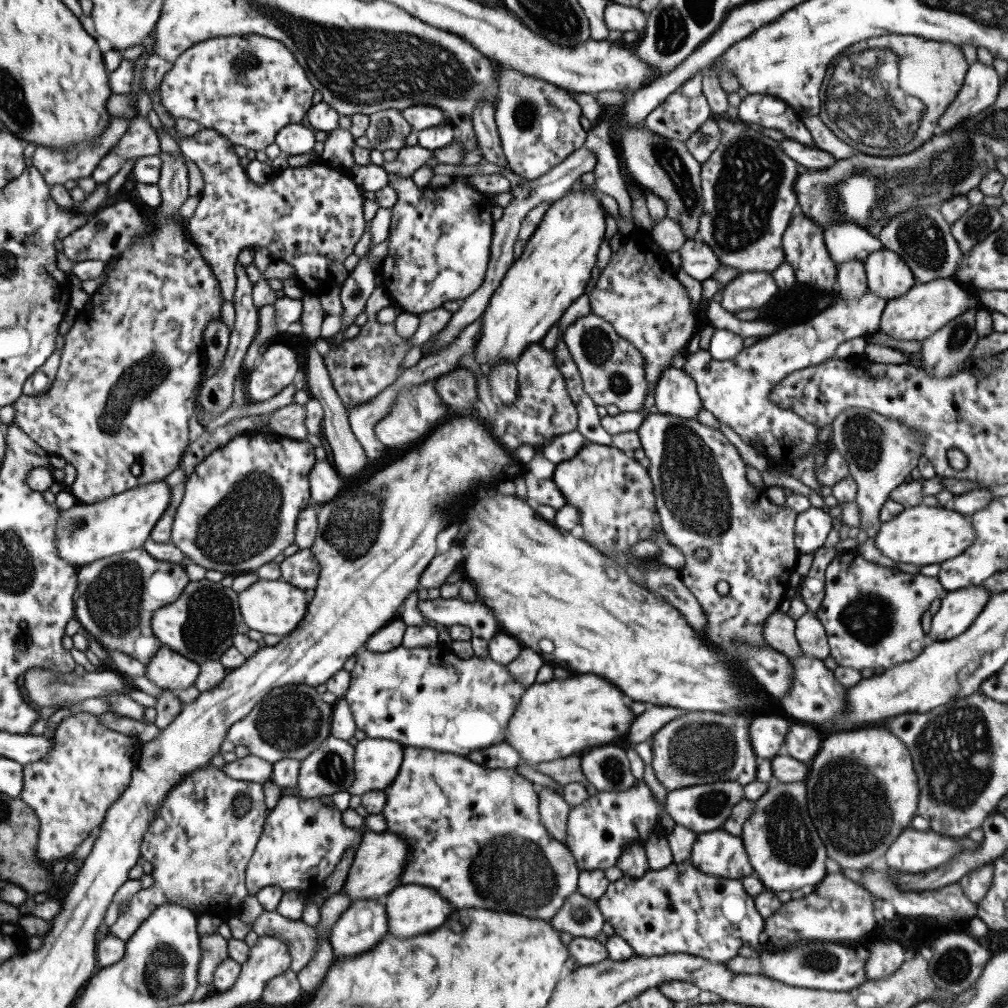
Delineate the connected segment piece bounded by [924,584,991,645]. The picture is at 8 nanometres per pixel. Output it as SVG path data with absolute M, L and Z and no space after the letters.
M981 584L969 586L967 588L959 588L955 591L946 591L939 600L939 608L932 615L931 624L929 624L929 632L925 634L925 645L933 642L949 640L960 635L973 623L973 620L981 613L981 609L985 607L989 592Z

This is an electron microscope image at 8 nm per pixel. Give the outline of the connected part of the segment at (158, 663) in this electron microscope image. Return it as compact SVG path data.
M161 645L155 655L145 663L145 678L162 689L184 689L193 685L199 665L187 657Z

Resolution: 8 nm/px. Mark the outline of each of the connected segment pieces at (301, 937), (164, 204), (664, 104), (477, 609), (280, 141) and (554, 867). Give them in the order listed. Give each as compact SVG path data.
M261 911L253 920L251 931L262 937L281 937L287 943L290 955L289 969L297 973L317 951L317 930L303 921L289 920L275 911Z
M159 152L157 155L161 158L160 175L156 182L161 201L157 208L153 208L152 217L147 219L147 223L149 223L147 234L141 236L141 238L135 238L123 252L119 252L117 256L109 260L105 282L95 290L95 293L90 294L88 304L85 304L78 314L85 320L87 328L81 330L81 332L69 329L63 336L63 347L59 351L59 365L49 389L42 395L27 396L21 394L17 400L12 402L13 408L15 408L15 415L12 419L13 424L23 434L27 434L39 448L42 448L47 456L61 456L66 463L75 468L75 481L68 490L76 502L81 504L94 504L131 488L136 488L141 484L163 481L177 466L180 466L180 458L190 443L187 439L187 436L189 436L187 433L187 421L193 412L193 406L197 402L201 376L205 366L207 366L203 331L205 331L207 321L219 319L221 316L221 301L223 301L223 298L218 281L213 276L211 268L207 266L207 262L201 258L199 250L195 248L195 245L188 237L185 220L179 215L179 207L188 197L187 168L183 156L173 156L165 152Z
M698 71L689 81L673 90L665 100L661 101L641 122L642 126L657 136L666 140L685 142L698 128L713 116L705 96L701 92L701 71Z
M458 596L451 599L438 597L432 601L419 598L416 608L425 619L434 623L448 628L459 625L469 629L471 648L477 657L488 656L488 640L500 631L493 612L481 600L469 603Z
M302 123L286 124L274 137L274 144L285 156L311 153L314 142L313 130L309 130Z
M409 745L401 747L401 752L403 752L403 756L399 771L396 772L393 781L383 789L385 805L383 805L380 812L383 815L385 824L387 824L385 831L399 834L405 840L407 848L409 848L407 857L405 857L407 863L405 863L403 871L401 871L399 885L419 884L419 886L433 888L453 909L485 908L485 910L489 911L511 912L511 914L521 914L521 916L541 918L547 921L555 916L555 911L561 907L565 898L576 890L578 873L581 870L577 868L569 849L563 843L553 839L541 824L538 815L538 796L533 790L534 785L519 775L515 768L495 768L491 770L483 768L479 764L474 764L461 755L449 752L435 752L435 750L429 750L429 748L415 748L415 746Z

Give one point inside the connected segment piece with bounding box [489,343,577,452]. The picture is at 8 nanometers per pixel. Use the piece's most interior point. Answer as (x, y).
(542, 410)

